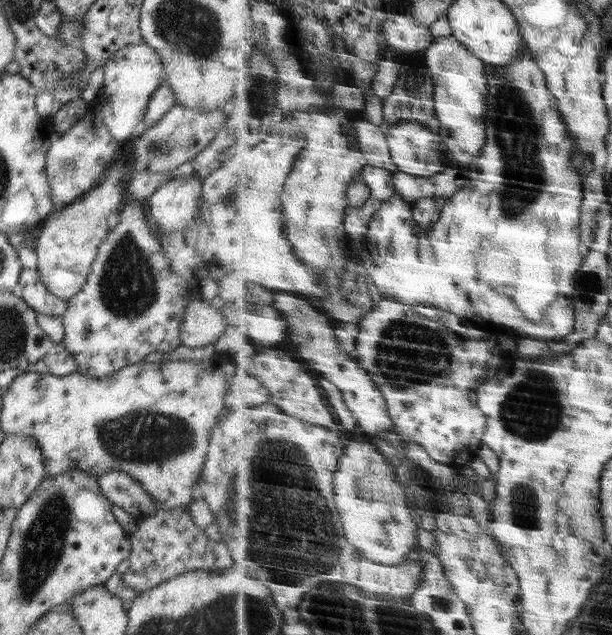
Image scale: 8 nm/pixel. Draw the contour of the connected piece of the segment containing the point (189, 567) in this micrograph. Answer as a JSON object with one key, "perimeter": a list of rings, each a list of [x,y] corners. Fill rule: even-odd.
{"perimeter":[[[187,506],[159,510],[137,524],[137,530],[129,535],[130,566],[122,577],[125,584],[138,593],[185,571],[220,571],[234,566],[234,560],[226,544],[213,531],[199,528],[192,521]]]}

